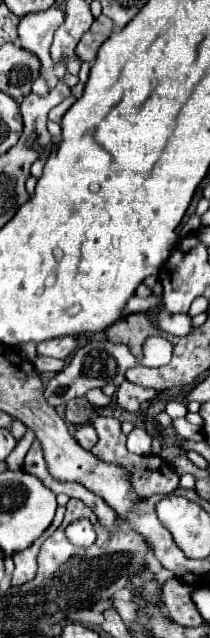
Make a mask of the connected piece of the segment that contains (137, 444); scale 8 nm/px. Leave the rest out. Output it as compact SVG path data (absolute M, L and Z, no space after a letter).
M134 428L130 434L128 434L128 450L134 452L134 454L150 454L150 436L144 428Z

